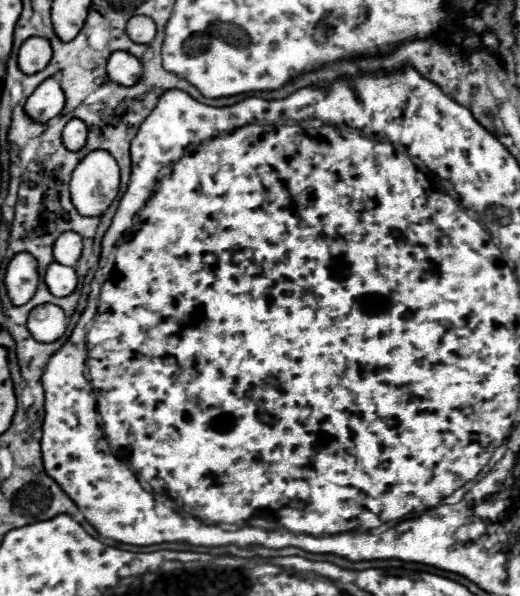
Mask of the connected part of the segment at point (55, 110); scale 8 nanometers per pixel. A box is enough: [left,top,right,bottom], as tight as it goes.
[25,78,65,122]

